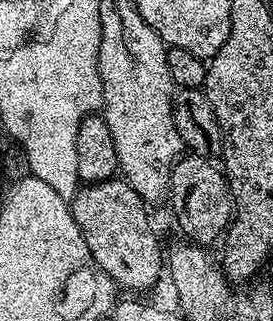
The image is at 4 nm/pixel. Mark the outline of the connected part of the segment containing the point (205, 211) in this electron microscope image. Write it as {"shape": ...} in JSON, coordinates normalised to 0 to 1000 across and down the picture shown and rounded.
{"shape":[[[670,483],[641,502],[623,548],[623,595],[615,639],[637,648],[637,676],[667,710],[670,741],[692,745],[729,769],[769,769],[784,748],[810,741],[842,710],[846,685],[861,670],[857,620],[842,611],[842,567],[817,530],[766,489]]]}

